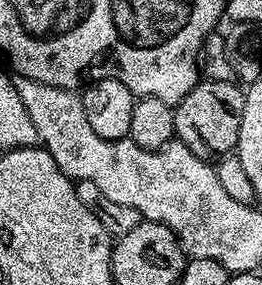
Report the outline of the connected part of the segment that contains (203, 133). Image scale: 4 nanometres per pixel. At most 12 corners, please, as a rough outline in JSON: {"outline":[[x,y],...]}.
{"outline":[[199,80],[174,106],[174,131],[198,157],[238,148],[246,94]]}

